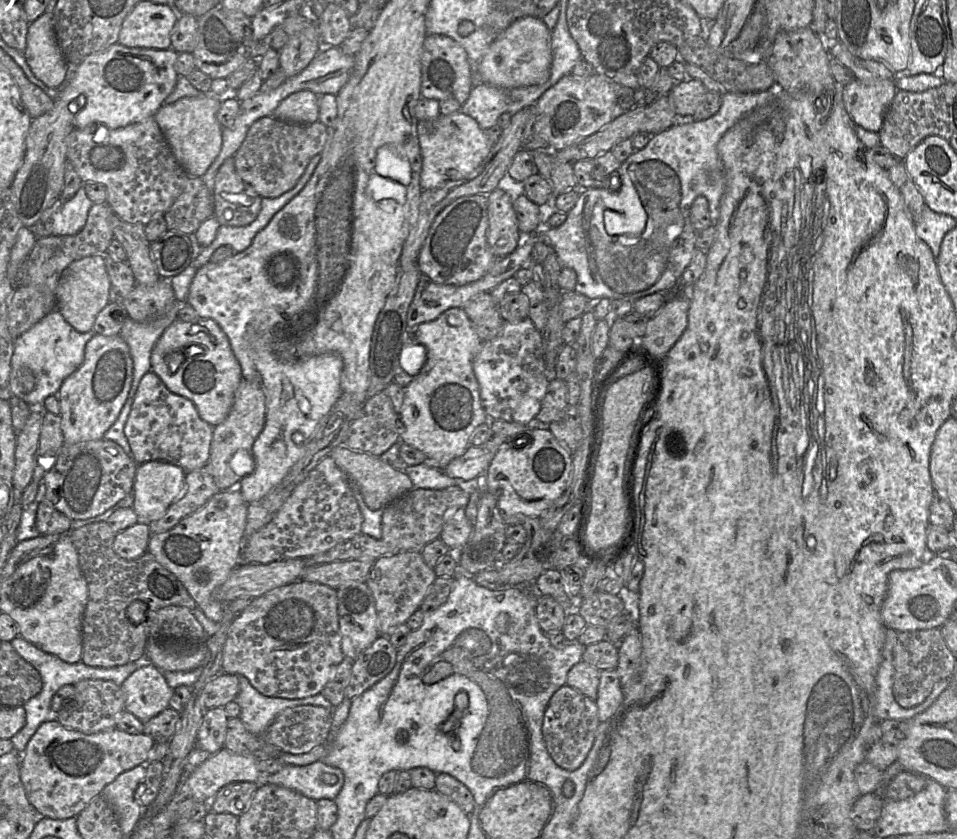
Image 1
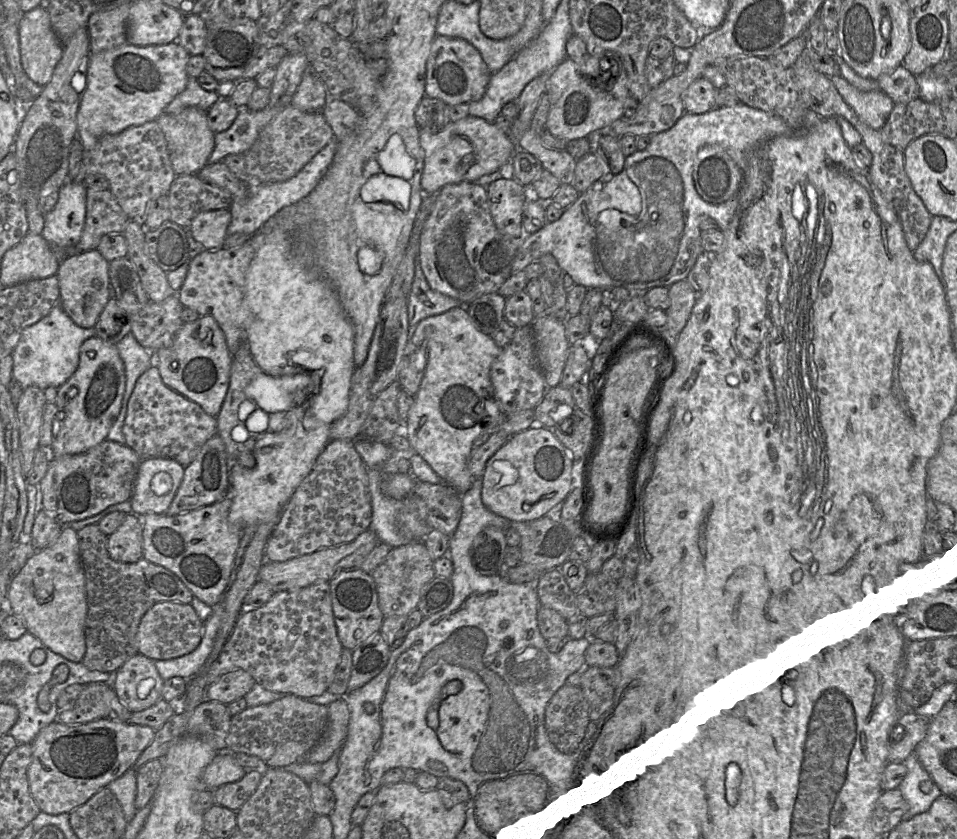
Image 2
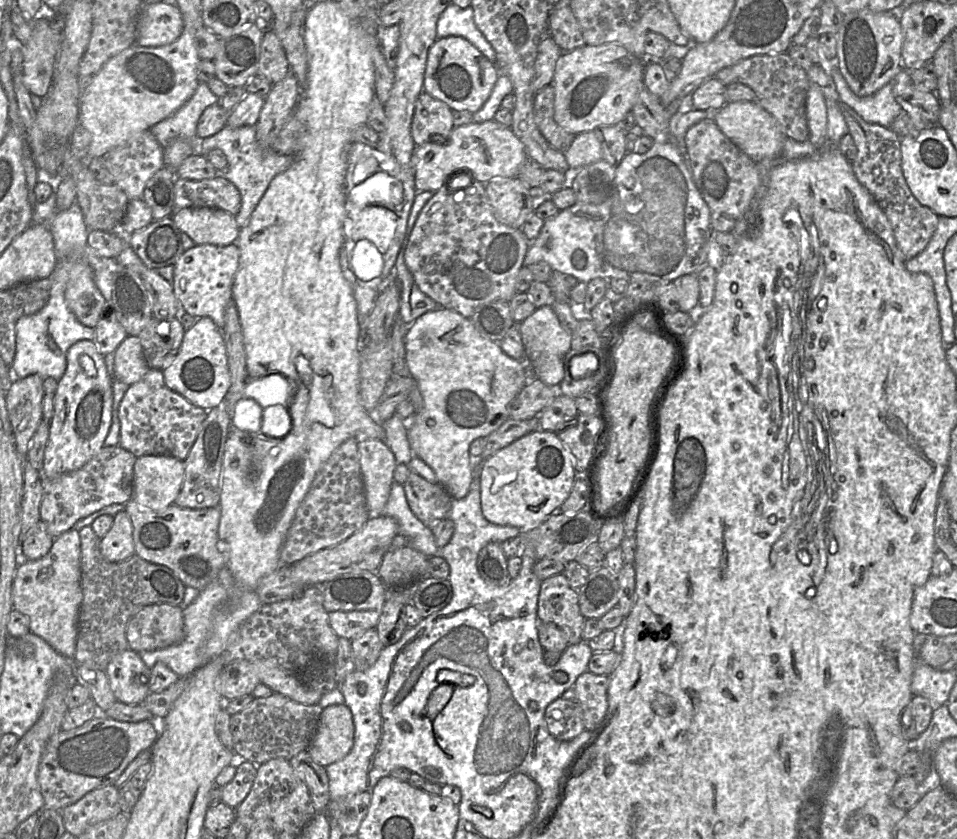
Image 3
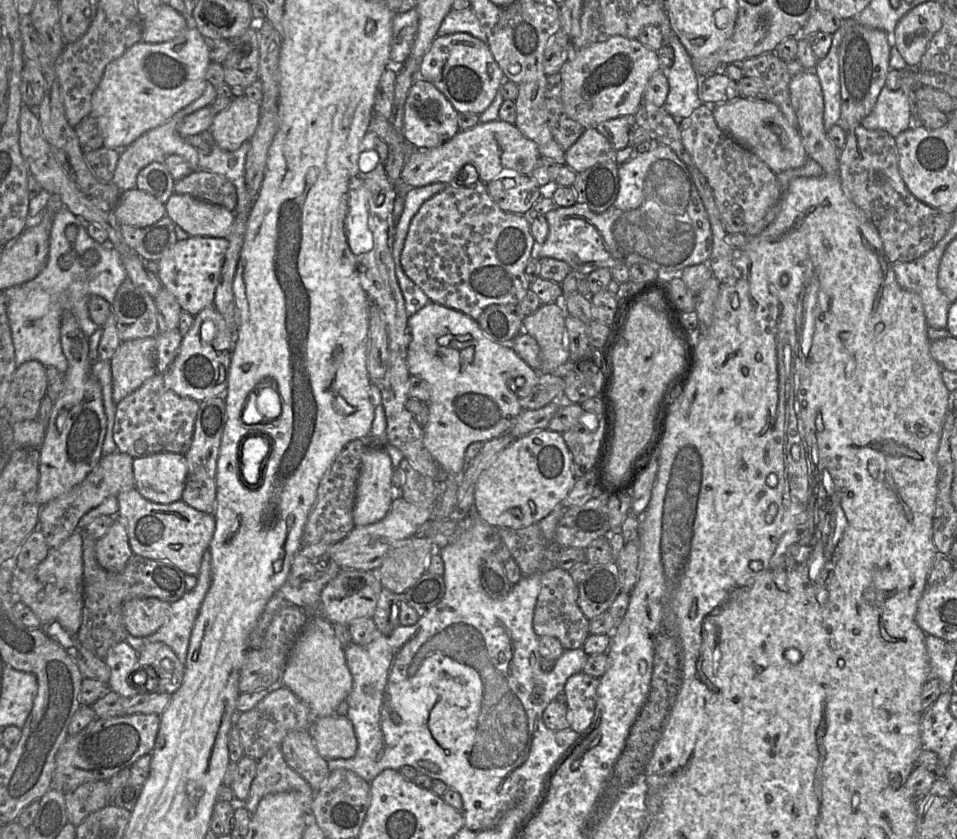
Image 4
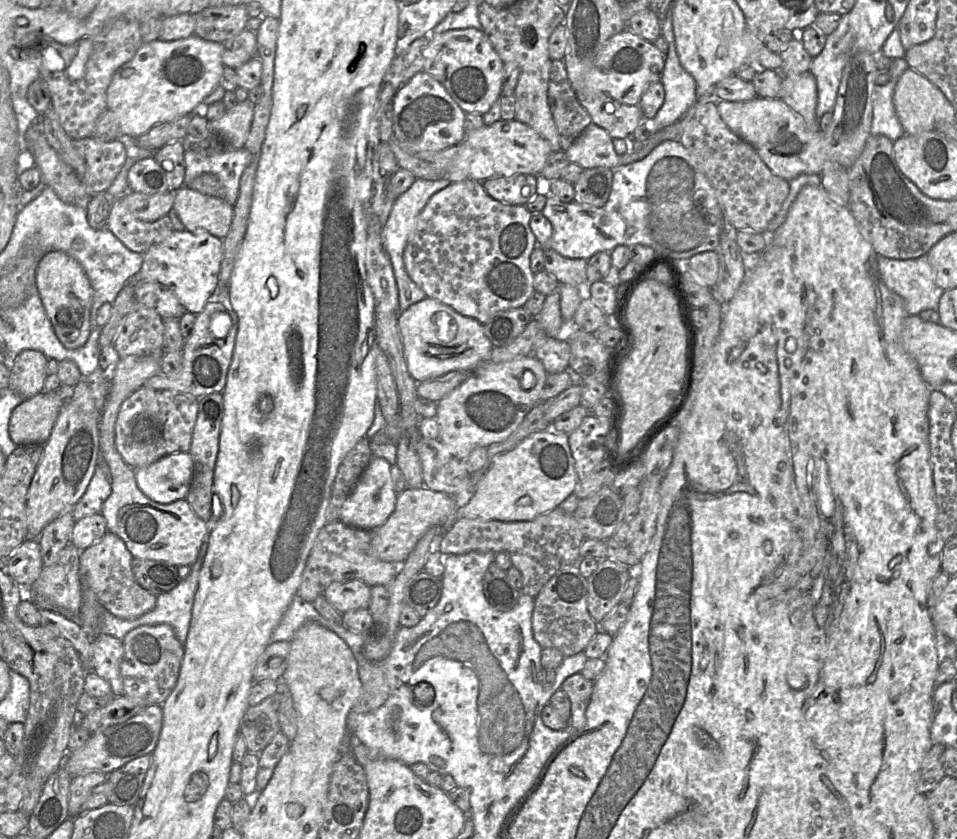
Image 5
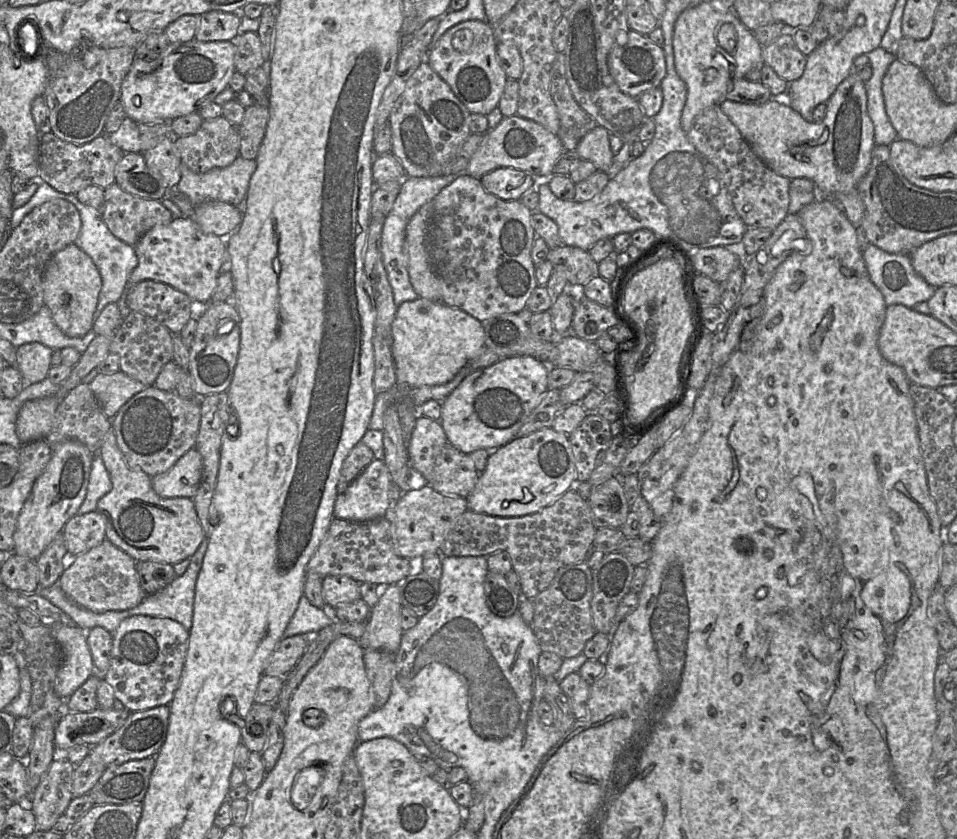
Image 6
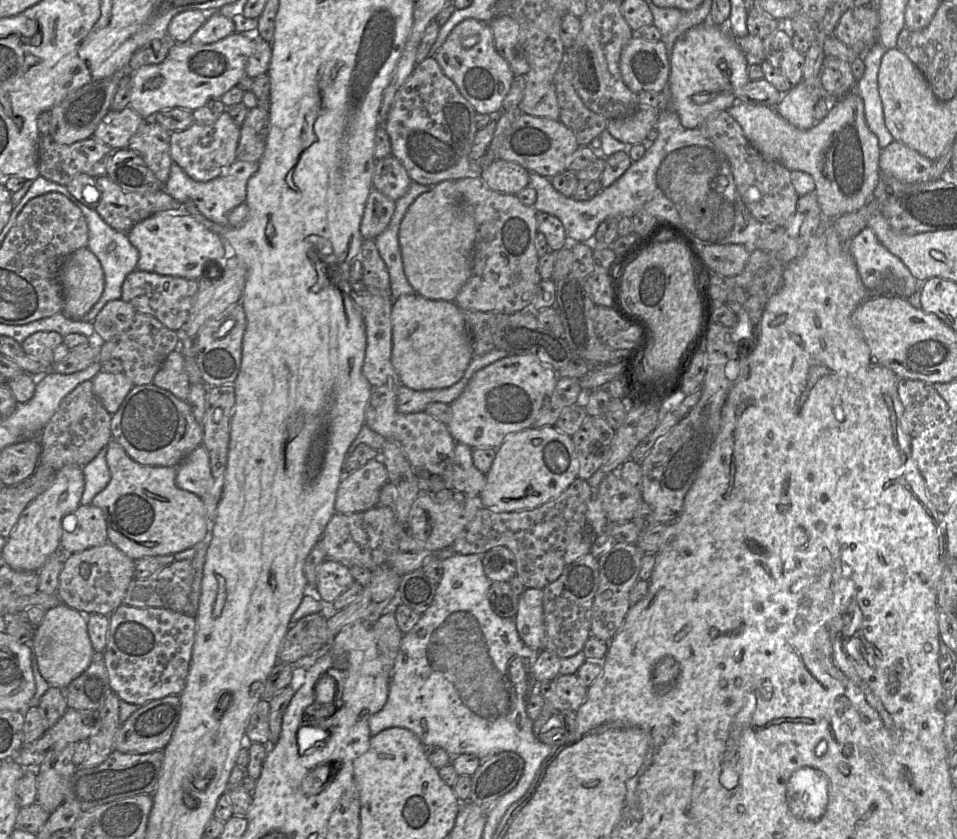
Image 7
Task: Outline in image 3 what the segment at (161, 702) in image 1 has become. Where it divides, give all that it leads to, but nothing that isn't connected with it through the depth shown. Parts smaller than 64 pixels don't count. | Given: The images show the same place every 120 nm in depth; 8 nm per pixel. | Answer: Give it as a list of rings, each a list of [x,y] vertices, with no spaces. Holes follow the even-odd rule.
[[[131,649],[115,655],[105,672],[114,696],[122,703],[140,705],[151,693],[148,687],[151,669]]]

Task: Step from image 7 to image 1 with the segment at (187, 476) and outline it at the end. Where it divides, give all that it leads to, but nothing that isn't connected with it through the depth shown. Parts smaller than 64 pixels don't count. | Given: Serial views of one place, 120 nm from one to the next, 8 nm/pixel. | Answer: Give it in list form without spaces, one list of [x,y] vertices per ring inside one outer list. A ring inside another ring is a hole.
[[[163,461],[138,464],[133,487],[135,513],[149,521],[162,518],[183,493],[185,475],[180,467]]]

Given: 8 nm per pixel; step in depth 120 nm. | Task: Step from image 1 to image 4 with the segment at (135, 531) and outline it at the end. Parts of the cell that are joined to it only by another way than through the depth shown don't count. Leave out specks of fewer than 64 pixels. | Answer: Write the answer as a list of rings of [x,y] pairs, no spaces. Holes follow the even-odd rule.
[[[120,518],[114,522],[107,533],[96,540],[96,557],[102,568],[112,573],[120,573],[133,555],[127,529]]]

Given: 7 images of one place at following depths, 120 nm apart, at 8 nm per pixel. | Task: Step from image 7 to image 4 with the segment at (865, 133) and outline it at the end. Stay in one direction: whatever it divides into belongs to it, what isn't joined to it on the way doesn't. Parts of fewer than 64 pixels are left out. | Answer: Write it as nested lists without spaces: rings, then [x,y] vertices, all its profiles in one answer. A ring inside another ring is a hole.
[[[856,24],[845,35],[839,47],[839,73],[841,86],[841,112],[838,125],[844,131],[853,130],[868,116],[885,86],[890,70],[892,36],[885,31]],[[738,97],[733,101],[716,104],[713,115],[719,128],[754,153],[775,174],[806,164],[809,156],[803,146],[799,130],[789,124],[774,103]]]

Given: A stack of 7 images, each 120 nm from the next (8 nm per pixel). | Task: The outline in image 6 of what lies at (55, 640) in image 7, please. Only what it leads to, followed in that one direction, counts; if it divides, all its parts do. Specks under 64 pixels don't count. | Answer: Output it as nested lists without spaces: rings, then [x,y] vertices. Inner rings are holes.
[[[54,623],[50,627],[63,651],[63,662],[54,681],[54,691],[60,698],[68,698],[95,671],[87,641],[87,632],[77,625]]]

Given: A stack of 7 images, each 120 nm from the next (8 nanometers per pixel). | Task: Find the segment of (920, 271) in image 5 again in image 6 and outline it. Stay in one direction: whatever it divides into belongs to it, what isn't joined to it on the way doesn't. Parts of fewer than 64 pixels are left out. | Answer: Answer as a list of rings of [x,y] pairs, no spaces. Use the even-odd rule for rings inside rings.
[[[864,243],[862,256],[871,281],[883,294],[887,306],[902,304],[913,308],[917,303],[927,302],[935,293],[936,288],[915,272],[909,255],[890,254],[873,244]]]

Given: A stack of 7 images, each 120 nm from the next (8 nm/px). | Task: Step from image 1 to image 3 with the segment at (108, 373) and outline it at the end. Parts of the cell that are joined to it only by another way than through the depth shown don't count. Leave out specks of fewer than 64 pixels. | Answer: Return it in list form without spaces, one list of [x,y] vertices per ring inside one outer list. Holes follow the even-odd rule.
[[[95,341],[76,342],[68,349],[66,360],[66,371],[58,381],[54,394],[54,414],[44,451],[42,474],[48,479],[86,465],[104,446],[112,422],[112,378]]]

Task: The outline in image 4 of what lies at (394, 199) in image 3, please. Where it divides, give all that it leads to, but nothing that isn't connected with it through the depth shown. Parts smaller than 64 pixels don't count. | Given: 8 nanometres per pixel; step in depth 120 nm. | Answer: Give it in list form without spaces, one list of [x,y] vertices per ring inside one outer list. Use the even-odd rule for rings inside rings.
[[[366,187],[349,192],[345,229],[348,245],[353,254],[364,253],[373,248],[373,238],[368,229],[367,205],[371,192]]]

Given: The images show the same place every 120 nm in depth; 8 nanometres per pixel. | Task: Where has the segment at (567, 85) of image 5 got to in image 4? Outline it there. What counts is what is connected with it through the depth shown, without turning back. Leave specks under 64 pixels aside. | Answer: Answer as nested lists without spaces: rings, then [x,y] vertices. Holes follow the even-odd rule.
[[[560,73],[547,76],[545,103],[548,126],[554,140],[566,151],[578,140],[586,128],[567,116],[561,92],[562,78]]]

